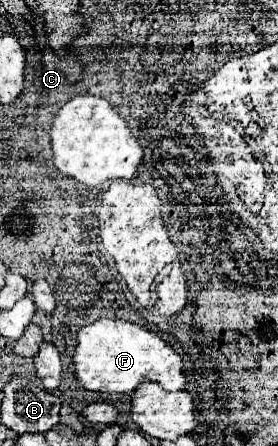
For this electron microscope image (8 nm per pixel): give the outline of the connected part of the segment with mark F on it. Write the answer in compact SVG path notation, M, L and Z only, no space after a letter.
M100 318L82 326L76 334L76 348L72 352L74 376L86 390L126 394L142 382L158 382L168 392L184 390L186 376L182 372L182 358L158 334L124 320Z

